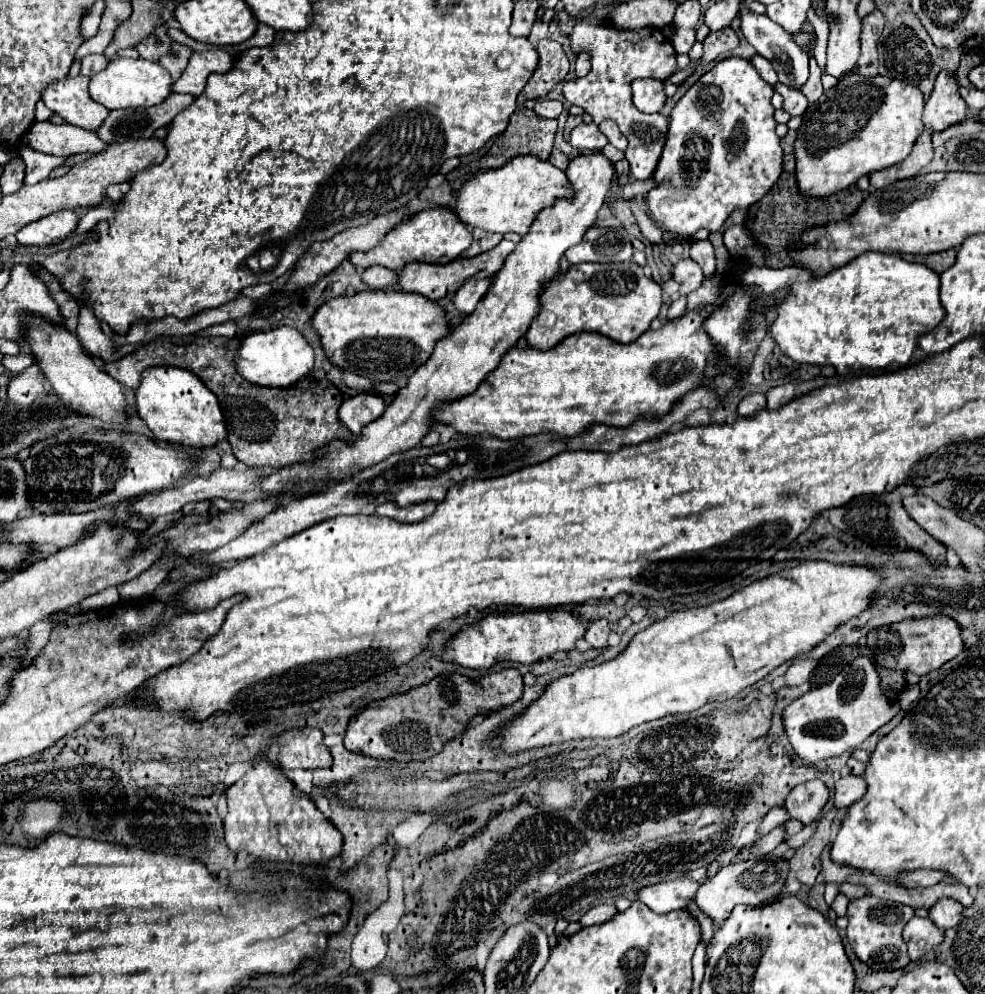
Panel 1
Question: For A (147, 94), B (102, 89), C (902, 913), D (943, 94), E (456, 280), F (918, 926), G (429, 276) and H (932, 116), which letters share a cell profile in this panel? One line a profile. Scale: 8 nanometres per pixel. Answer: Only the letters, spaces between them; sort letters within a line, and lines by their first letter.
A B
C
D H
E G
F

